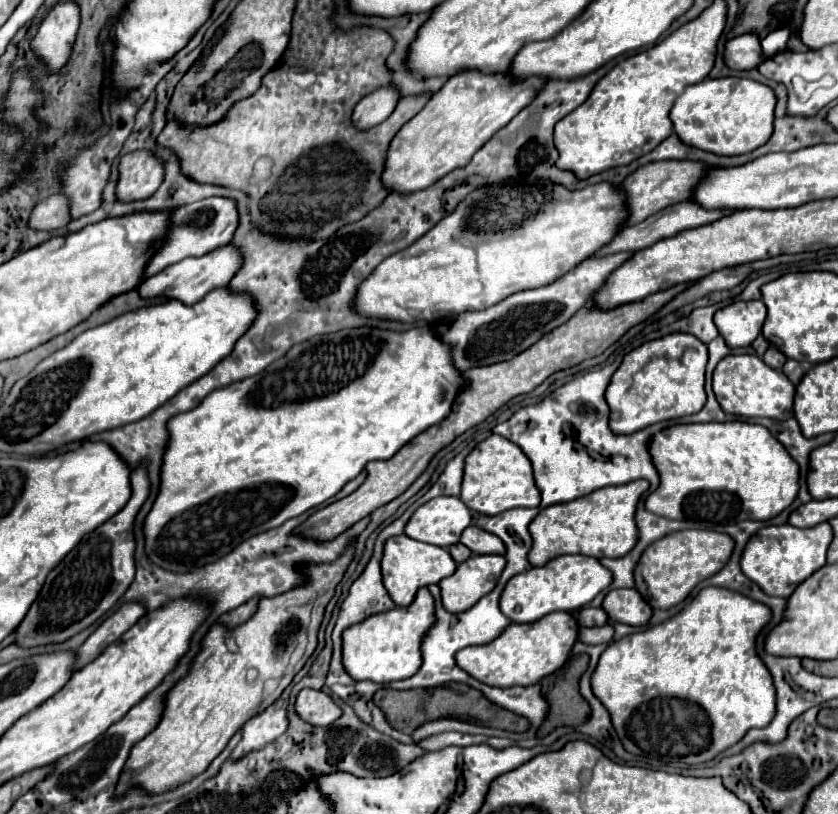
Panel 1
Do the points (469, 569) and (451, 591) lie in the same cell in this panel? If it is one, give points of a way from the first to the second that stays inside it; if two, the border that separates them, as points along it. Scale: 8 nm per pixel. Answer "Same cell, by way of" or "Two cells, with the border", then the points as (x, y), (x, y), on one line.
Same cell, by way of (464, 583)

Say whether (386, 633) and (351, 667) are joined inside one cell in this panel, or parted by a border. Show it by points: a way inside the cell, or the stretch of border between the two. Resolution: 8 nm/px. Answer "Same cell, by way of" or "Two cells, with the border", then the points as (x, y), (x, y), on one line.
Same cell, by way of (367, 648)

